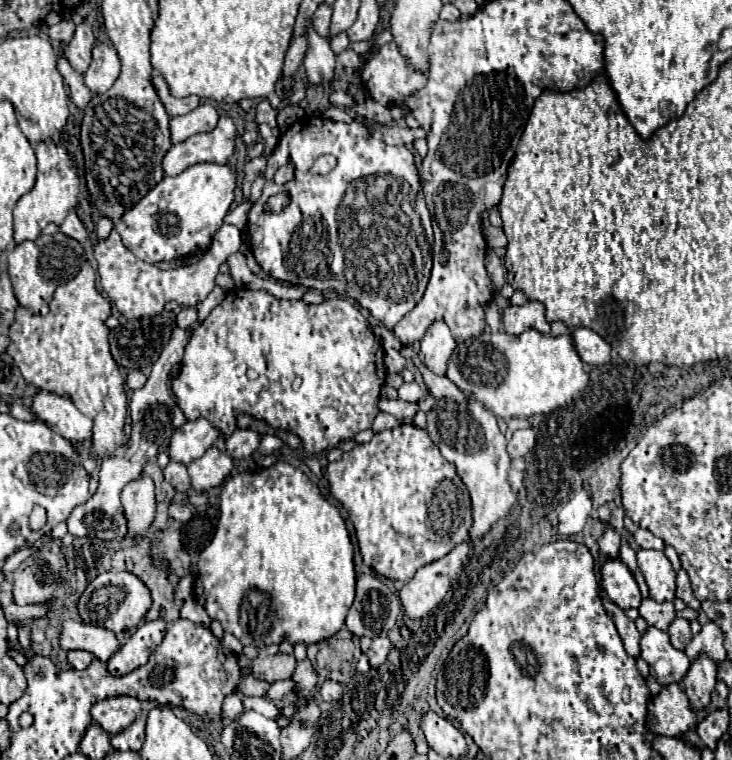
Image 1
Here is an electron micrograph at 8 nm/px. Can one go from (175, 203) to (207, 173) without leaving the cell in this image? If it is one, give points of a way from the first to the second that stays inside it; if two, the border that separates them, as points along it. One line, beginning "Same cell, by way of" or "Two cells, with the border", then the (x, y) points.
Same cell, by way of (181, 201), (202, 178)

